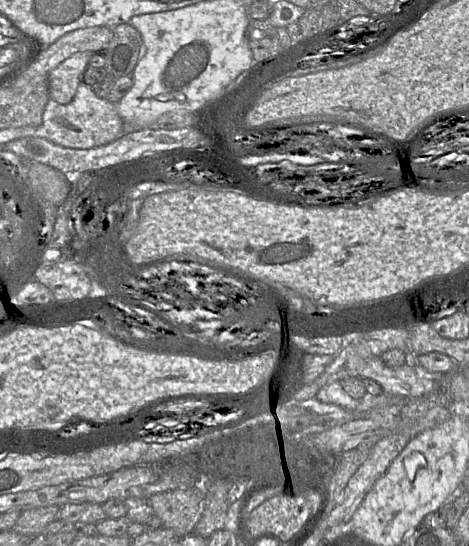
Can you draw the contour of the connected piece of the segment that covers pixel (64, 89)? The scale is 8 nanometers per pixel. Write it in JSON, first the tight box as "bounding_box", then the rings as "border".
{"bounding_box":[48,51,93,104],"border":[[[92,51],[75,53],[53,69],[48,77],[49,98],[59,104],[70,103],[93,54]]]}

